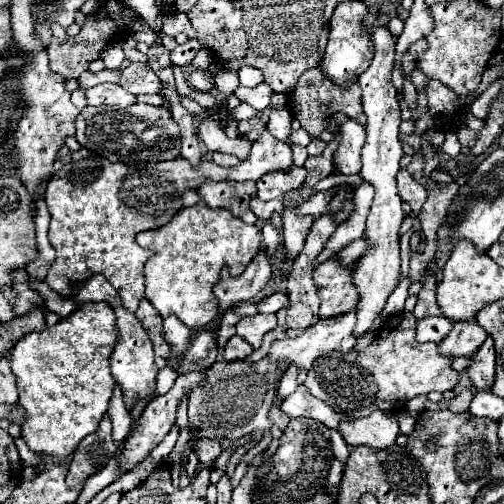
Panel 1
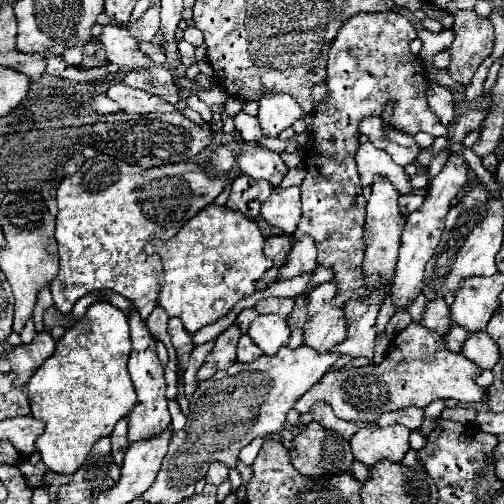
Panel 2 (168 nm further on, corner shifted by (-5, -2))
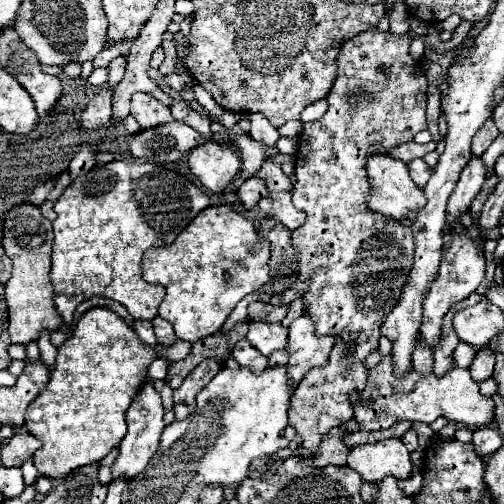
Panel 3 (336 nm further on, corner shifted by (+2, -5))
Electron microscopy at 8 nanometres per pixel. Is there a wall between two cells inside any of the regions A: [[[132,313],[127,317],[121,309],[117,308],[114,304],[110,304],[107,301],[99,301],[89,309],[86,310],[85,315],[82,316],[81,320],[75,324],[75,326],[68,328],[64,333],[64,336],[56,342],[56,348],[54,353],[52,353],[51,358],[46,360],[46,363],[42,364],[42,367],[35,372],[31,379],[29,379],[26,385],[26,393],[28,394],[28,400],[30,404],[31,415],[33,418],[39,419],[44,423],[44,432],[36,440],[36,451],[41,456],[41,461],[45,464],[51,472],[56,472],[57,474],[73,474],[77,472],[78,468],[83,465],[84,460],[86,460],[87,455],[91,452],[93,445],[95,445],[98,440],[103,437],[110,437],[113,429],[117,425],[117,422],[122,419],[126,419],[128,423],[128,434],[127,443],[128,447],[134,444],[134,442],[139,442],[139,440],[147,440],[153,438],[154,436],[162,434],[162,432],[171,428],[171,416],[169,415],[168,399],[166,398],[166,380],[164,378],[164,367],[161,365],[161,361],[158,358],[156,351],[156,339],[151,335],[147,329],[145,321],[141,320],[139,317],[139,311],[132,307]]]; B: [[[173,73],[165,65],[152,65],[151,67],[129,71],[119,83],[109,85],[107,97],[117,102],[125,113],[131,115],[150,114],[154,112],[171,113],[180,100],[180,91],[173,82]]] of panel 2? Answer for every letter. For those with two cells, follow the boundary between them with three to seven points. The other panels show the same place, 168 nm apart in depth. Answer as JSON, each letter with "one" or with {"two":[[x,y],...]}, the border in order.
{"A":{"two":[[128,317],[131,350],[127,361],[127,371],[136,399],[126,418]]},"B":{"two":[[121,81],[126,85],[159,95],[173,106]]}}

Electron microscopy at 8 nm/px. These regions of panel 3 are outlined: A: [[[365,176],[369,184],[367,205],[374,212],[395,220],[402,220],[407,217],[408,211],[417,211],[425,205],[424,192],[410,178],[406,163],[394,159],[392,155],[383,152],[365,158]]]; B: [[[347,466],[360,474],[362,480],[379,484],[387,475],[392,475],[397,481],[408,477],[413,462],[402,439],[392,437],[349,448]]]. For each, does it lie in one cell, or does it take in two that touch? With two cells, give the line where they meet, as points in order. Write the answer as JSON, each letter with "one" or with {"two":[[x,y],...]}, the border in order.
{"A":"one","B":"one"}

